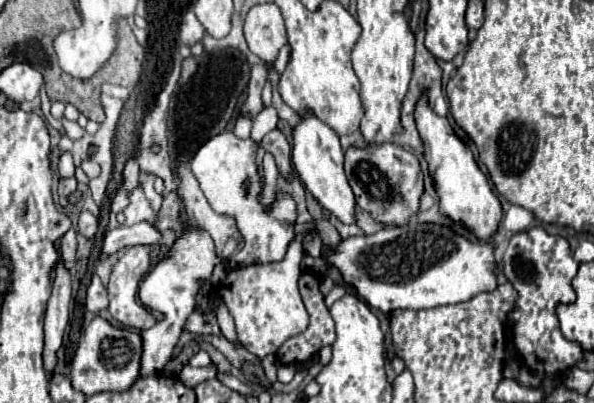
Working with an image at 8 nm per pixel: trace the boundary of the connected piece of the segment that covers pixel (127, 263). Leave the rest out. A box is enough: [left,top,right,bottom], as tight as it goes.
[108,246,154,330]

